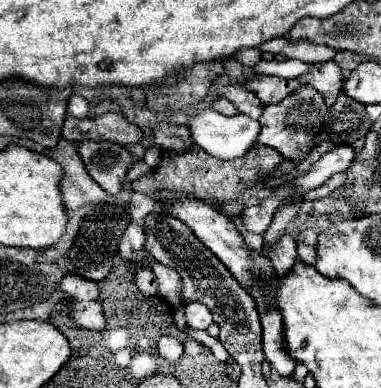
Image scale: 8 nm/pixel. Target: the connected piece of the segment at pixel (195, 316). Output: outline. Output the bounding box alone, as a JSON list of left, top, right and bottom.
[186,302,212,330]

